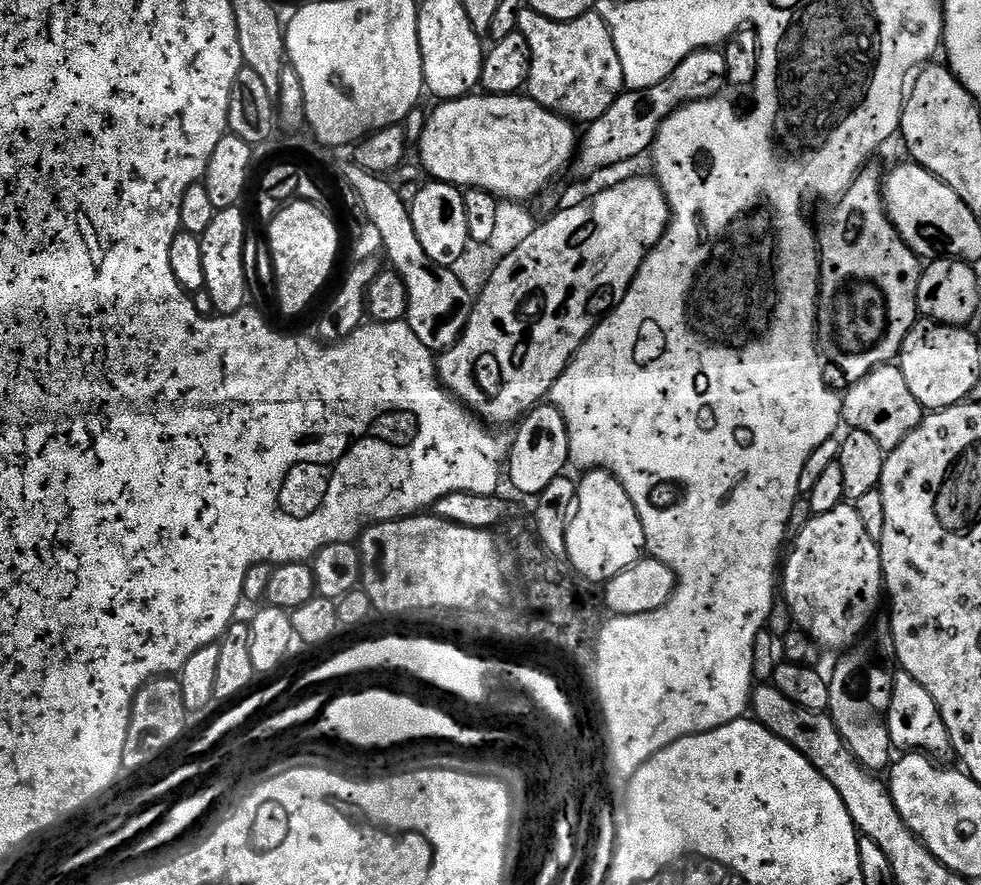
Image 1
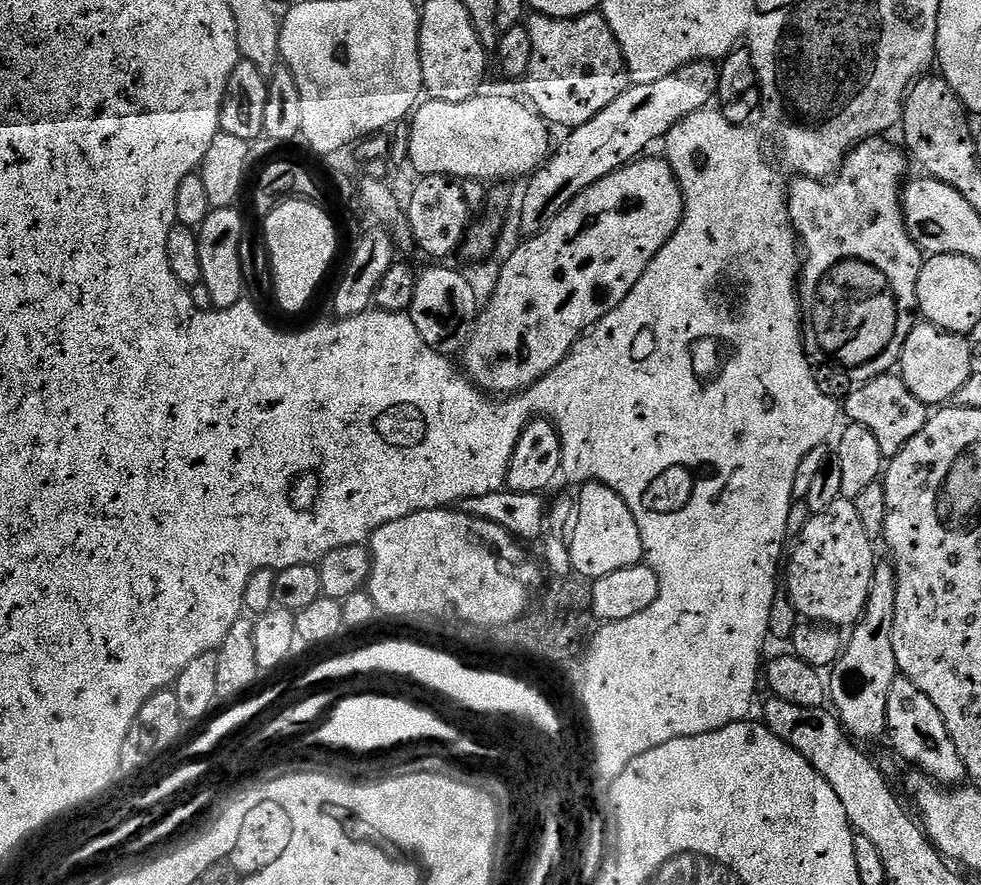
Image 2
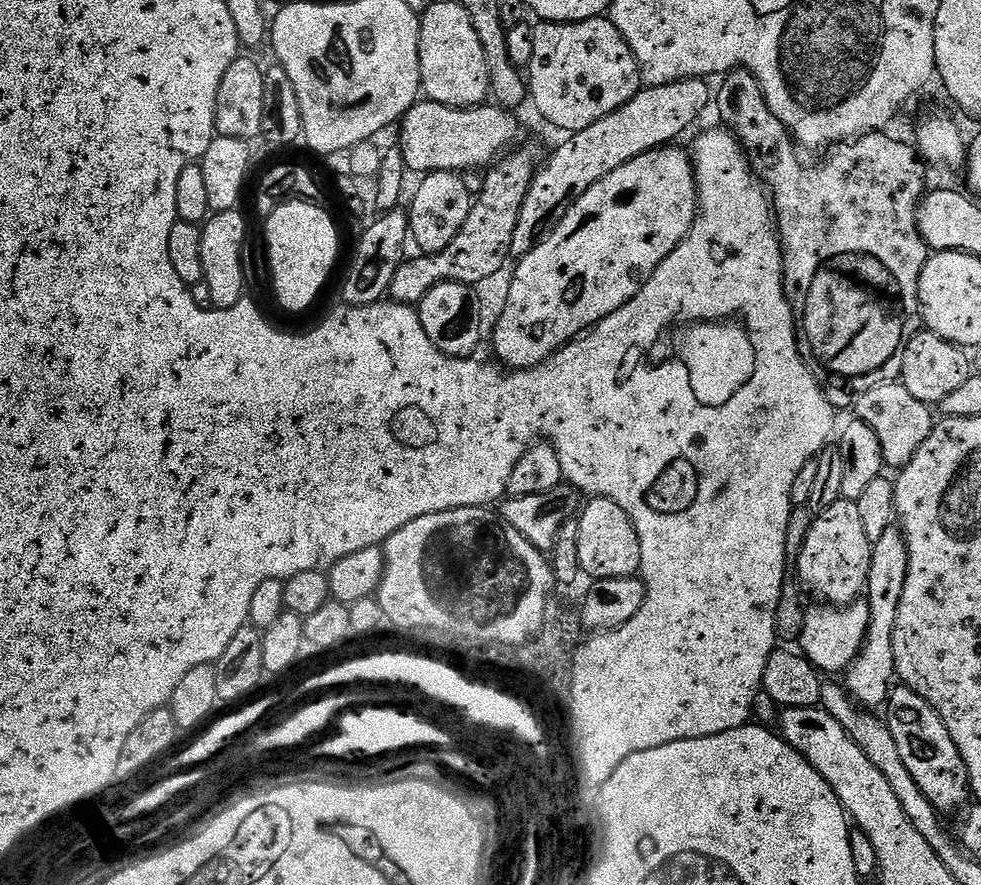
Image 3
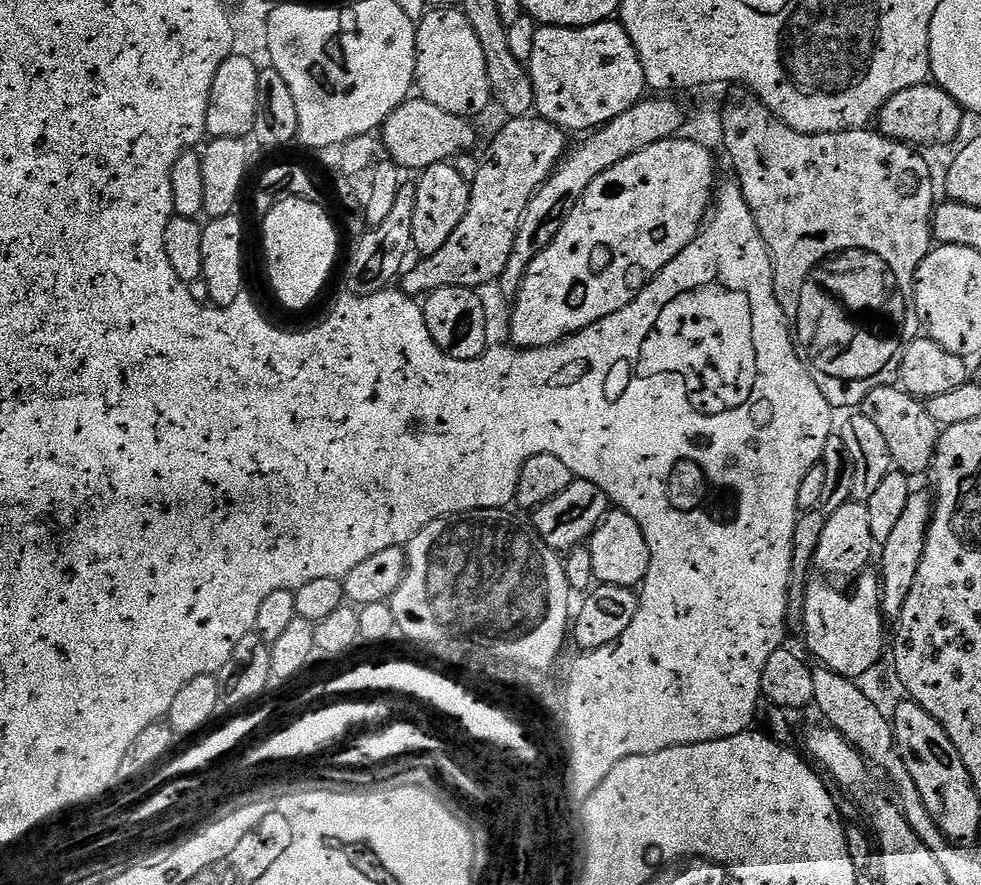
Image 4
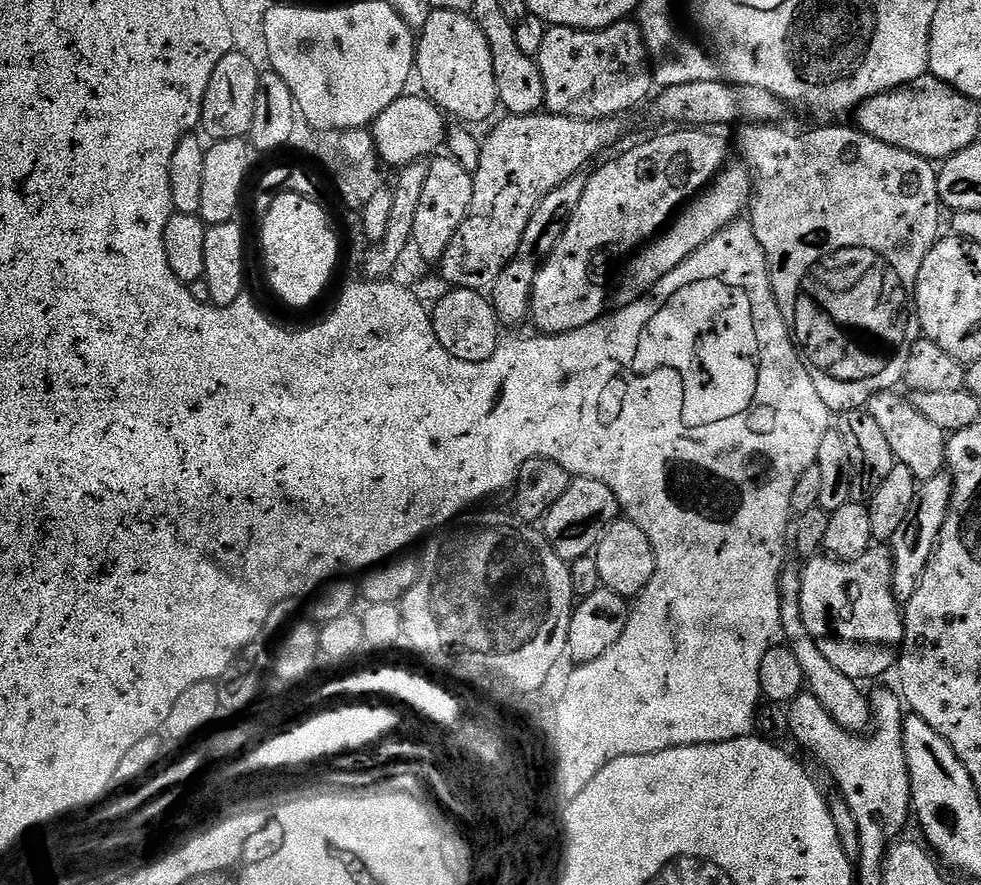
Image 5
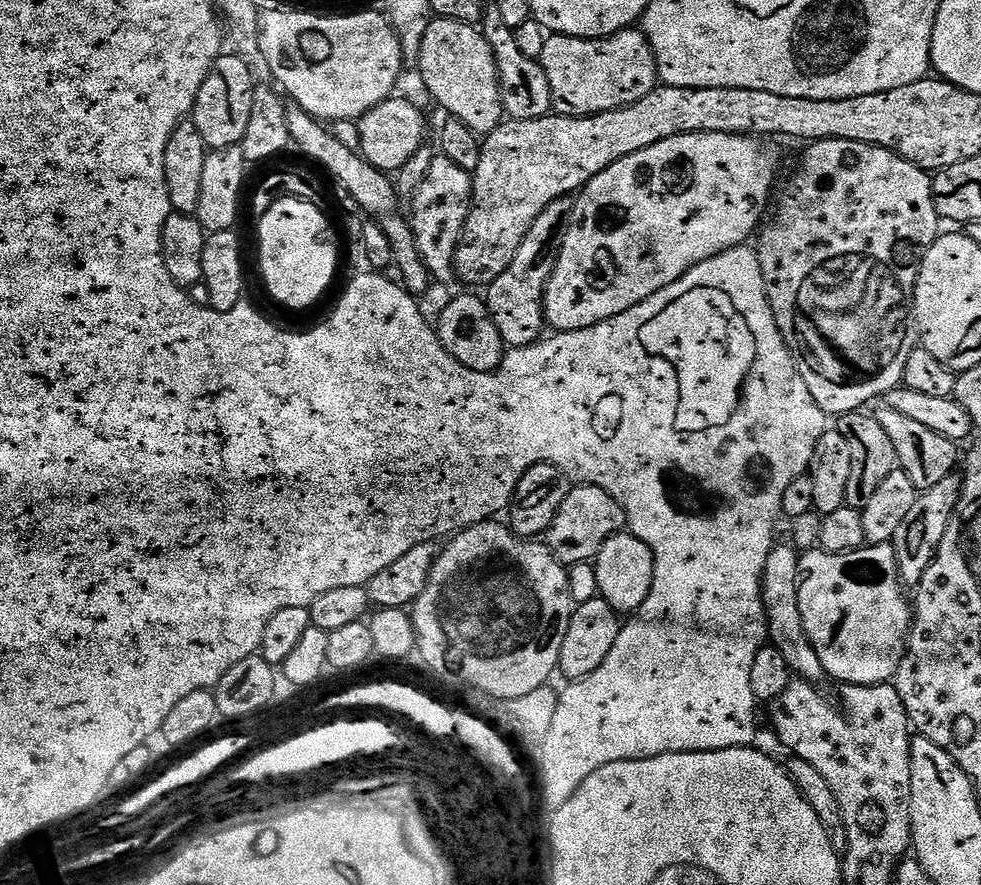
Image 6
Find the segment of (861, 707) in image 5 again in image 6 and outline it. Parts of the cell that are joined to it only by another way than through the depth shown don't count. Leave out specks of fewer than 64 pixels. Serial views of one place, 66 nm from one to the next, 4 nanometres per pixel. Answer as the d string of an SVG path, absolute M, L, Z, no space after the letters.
M780 542L773 548L764 571L764 611L768 614L771 647L776 648L782 658L786 658L799 679L820 686L826 680L822 658L818 658L818 650L814 650L810 638L806 638L806 626L802 626L802 610L798 610L800 558L801 553L791 543Z

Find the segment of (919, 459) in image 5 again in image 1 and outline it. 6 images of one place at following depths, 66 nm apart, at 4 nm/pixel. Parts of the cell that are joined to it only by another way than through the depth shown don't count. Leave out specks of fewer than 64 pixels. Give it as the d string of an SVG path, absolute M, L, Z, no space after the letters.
M895 363L884 364L875 368L866 378L855 381L852 388L842 396L842 420L849 429L865 432L882 446L885 454L892 452L924 420L926 409L920 405L918 398L910 394L910 386L906 386L906 378L902 378L899 367Z

